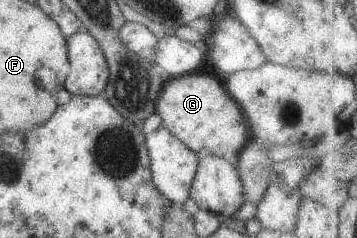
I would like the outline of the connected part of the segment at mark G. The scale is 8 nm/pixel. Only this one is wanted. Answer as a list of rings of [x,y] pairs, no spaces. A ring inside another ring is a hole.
[[[195,71],[170,77],[160,91],[155,113],[162,119],[162,124],[171,135],[199,158],[217,156],[233,160],[251,140],[242,110],[236,101],[229,97],[225,87],[207,73]]]

